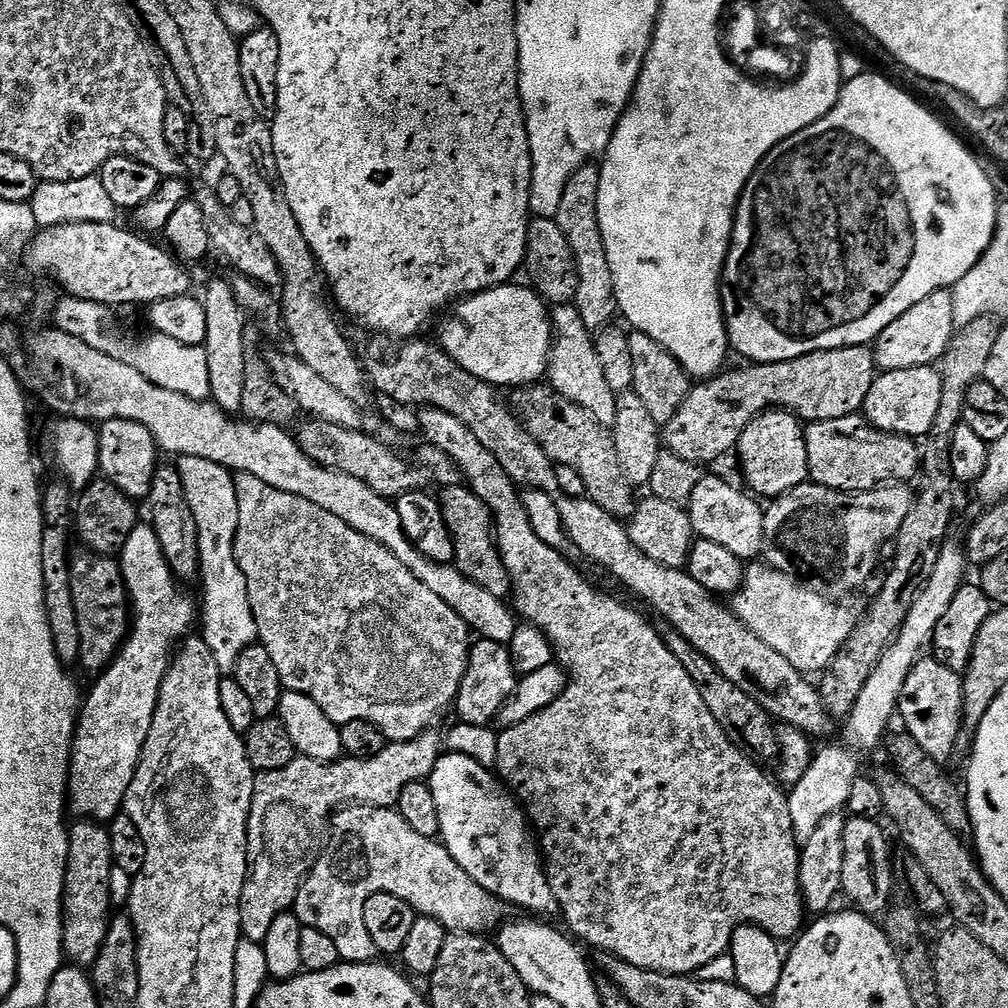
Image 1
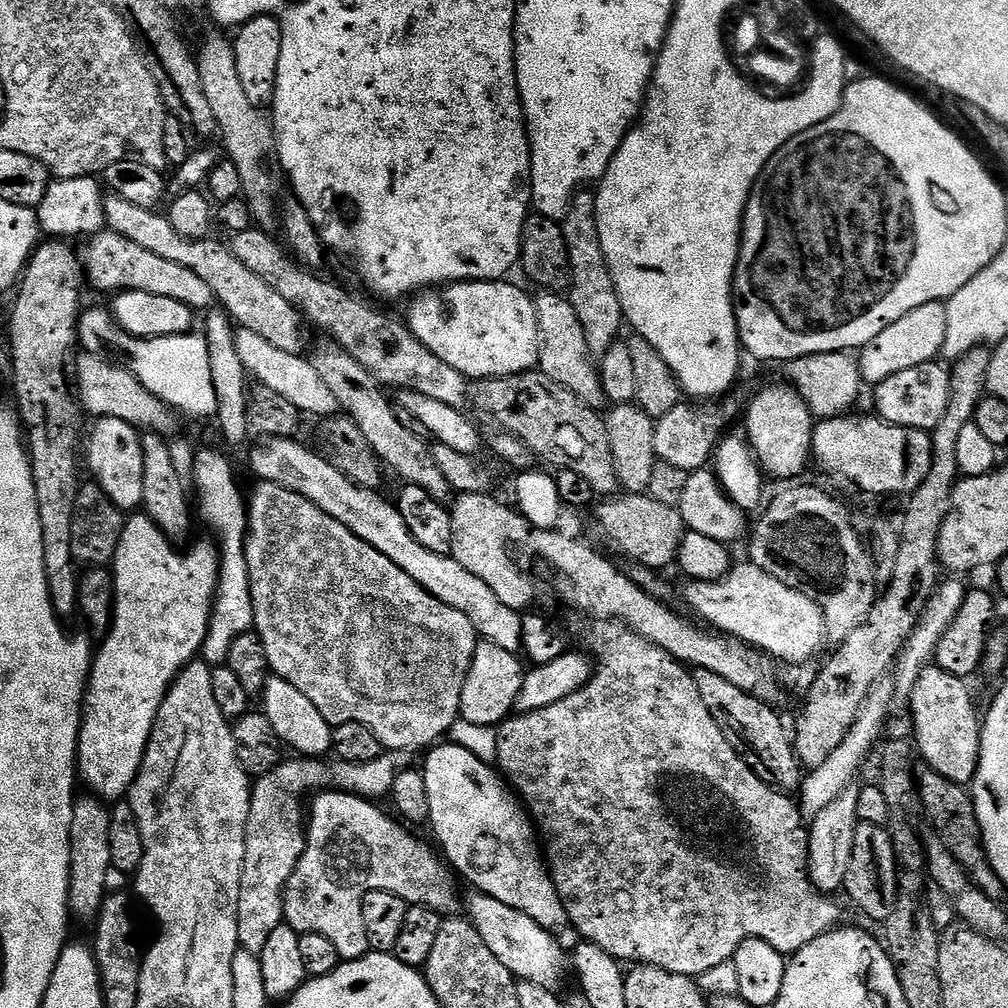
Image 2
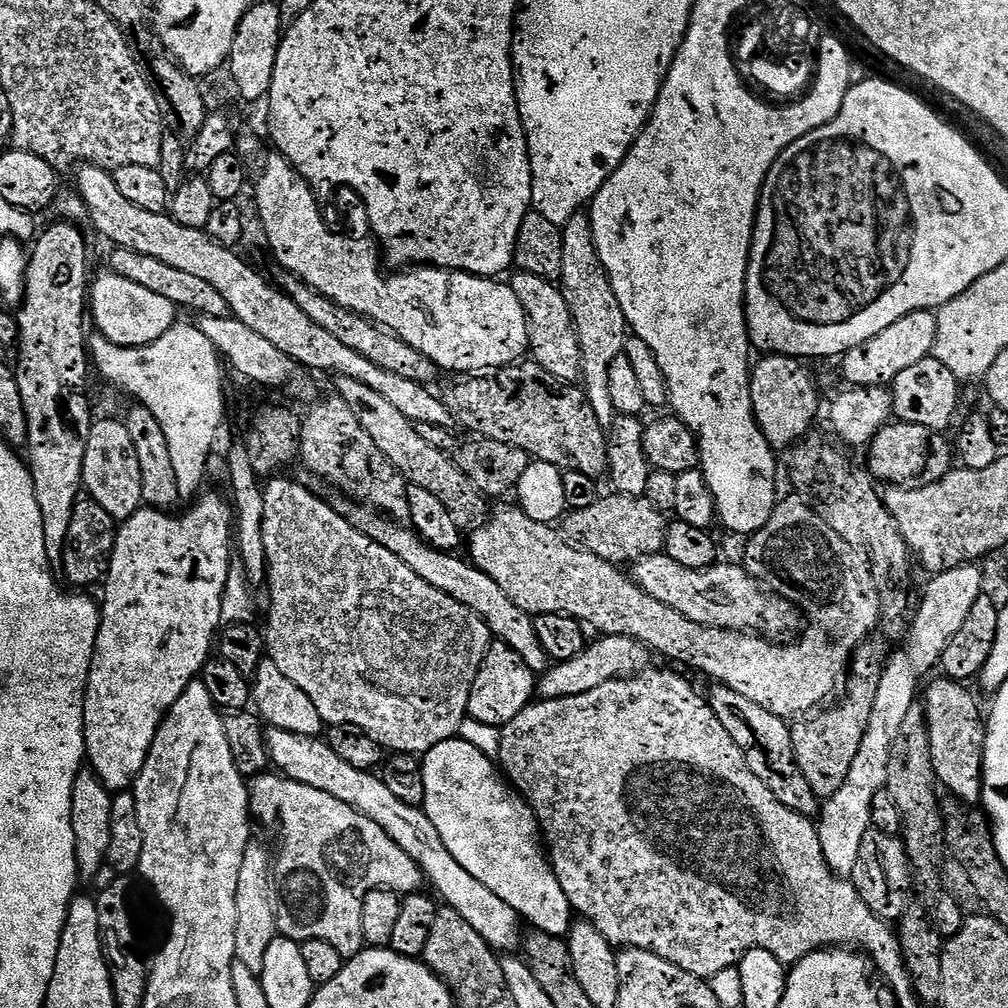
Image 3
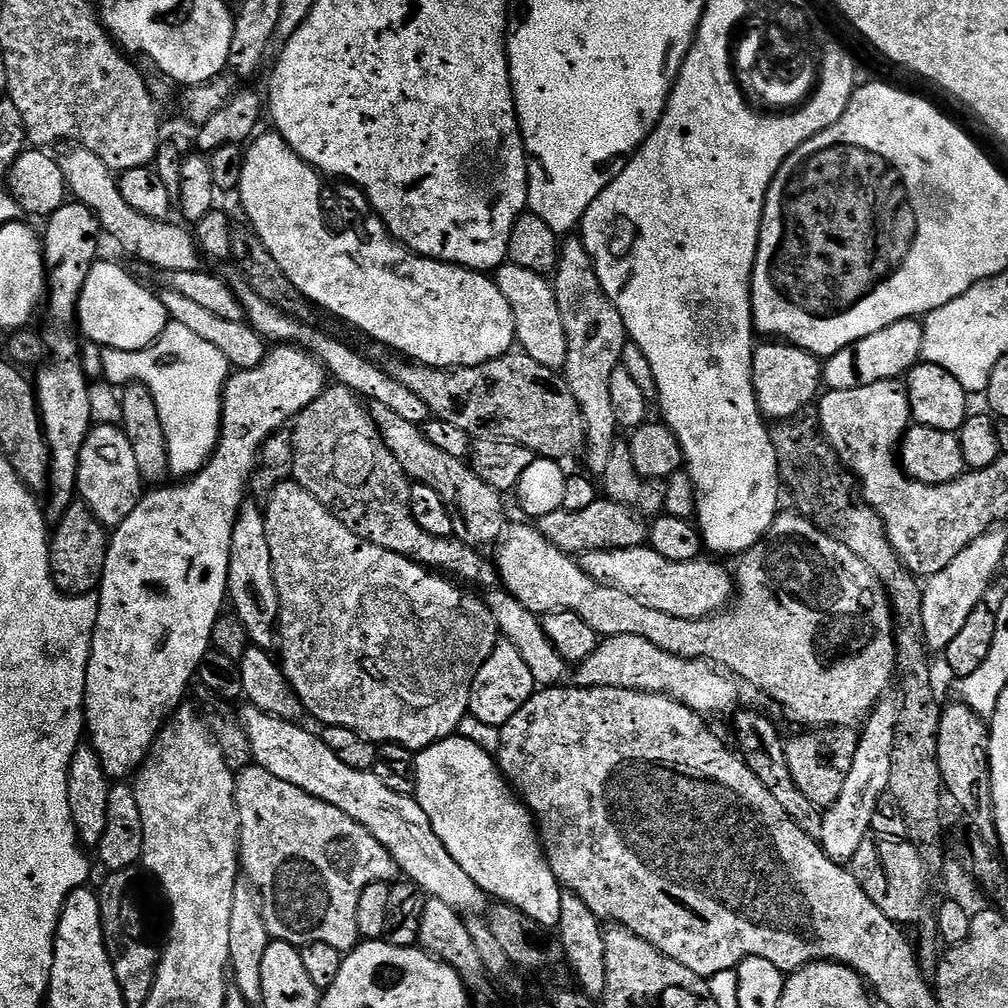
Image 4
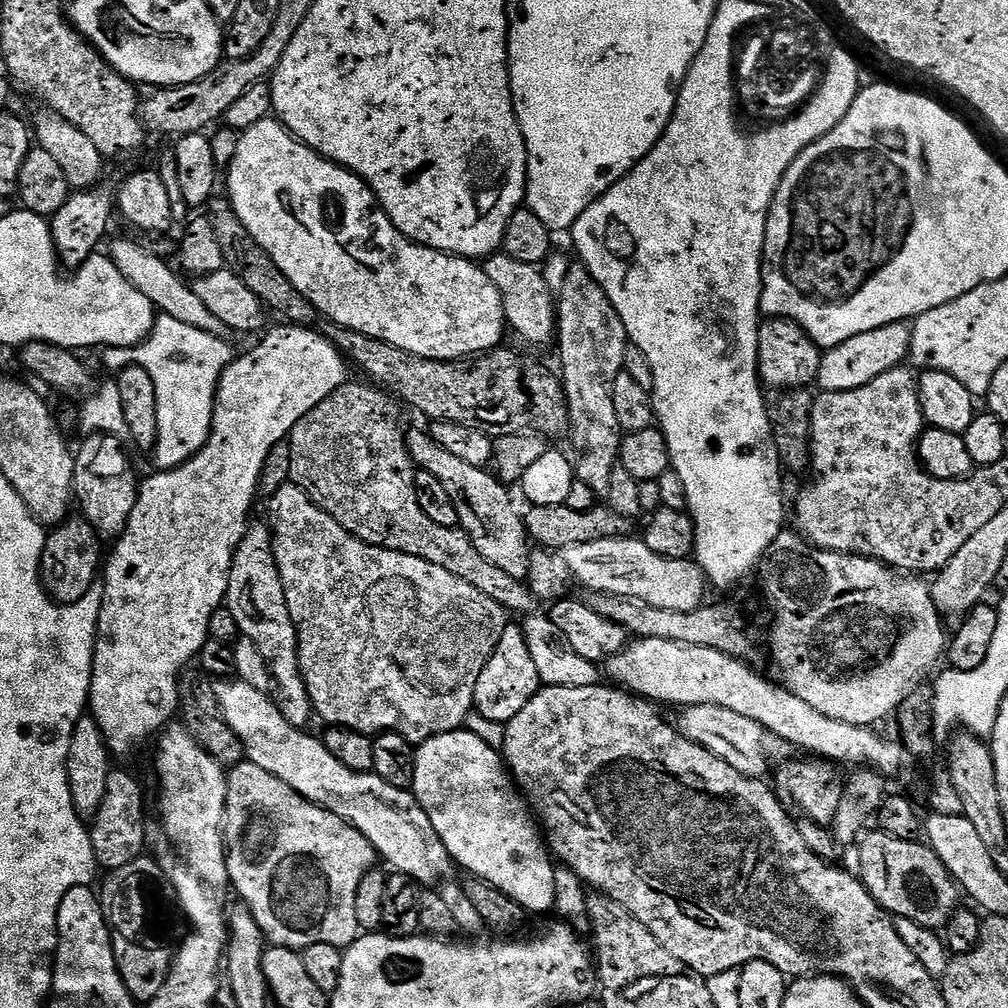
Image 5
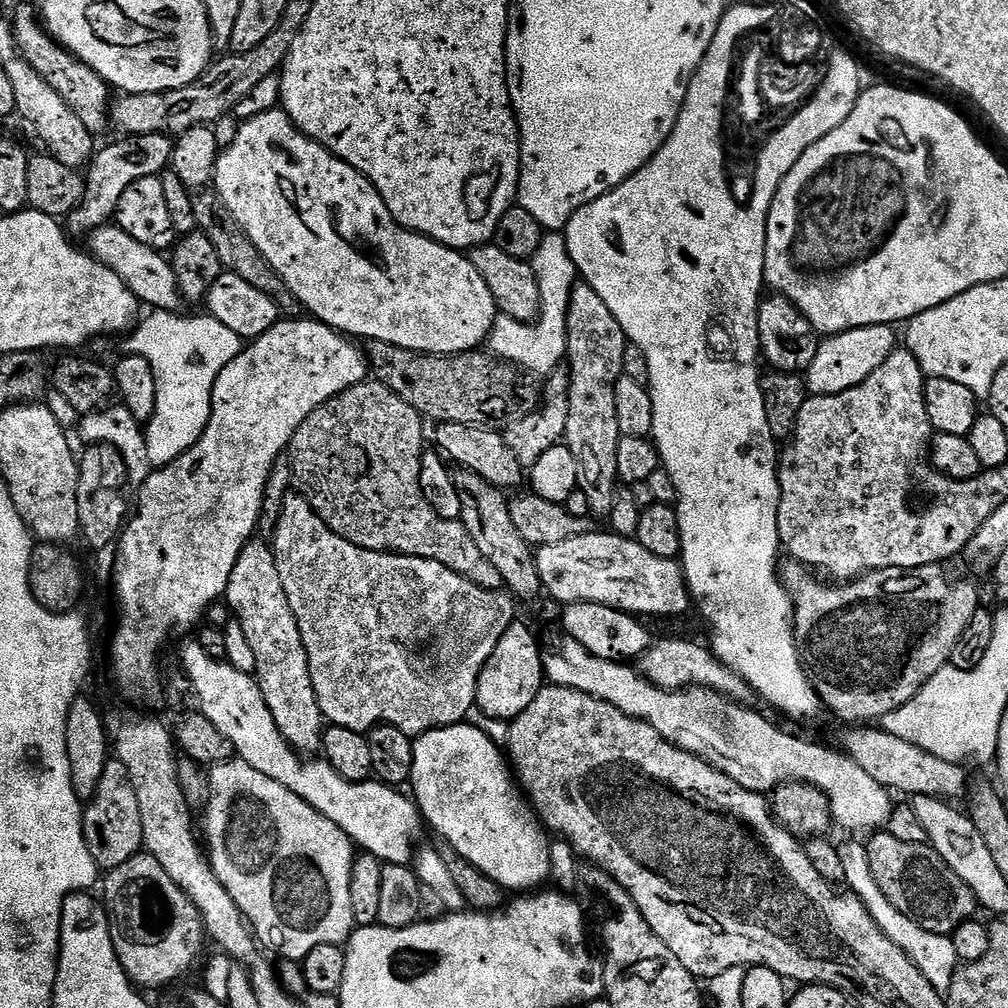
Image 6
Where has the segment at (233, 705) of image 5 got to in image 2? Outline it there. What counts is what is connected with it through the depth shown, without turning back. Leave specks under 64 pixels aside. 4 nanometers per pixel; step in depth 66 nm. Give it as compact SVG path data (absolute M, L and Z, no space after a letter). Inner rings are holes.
M476 890L468 900L467 919L482 934L482 942L490 946L494 958L506 966L519 981L529 980L543 988L559 989L564 975L570 972L570 956L559 944L553 933L547 932L534 918L522 914L522 910L514 910L506 906L506 902L498 902L498 898L487 896L484 892Z

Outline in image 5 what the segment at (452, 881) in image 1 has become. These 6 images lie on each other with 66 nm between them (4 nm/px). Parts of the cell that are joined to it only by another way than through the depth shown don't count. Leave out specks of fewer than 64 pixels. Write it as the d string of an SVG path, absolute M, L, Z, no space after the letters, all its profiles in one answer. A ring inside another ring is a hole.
M247 762L231 765L226 790L224 847L228 853L231 887L236 887L239 899L258 922L269 945L302 950L314 946L314 942L327 942L343 950L361 935L358 914L354 914L354 898L358 898L362 878L377 867L374 846L354 830L350 822L302 798L302 794L290 790L282 778L274 778L274 774L262 770L262 766Z

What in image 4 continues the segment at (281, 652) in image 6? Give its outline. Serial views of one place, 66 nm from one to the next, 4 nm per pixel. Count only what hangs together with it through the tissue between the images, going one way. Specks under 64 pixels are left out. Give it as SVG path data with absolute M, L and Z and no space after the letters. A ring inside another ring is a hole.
M252 498L245 499L238 518L234 522L234 538L230 538L230 570L228 571L228 595L234 607L234 615L246 626L249 641L255 647L272 650L278 644L280 603L278 586L274 582L274 562L270 558L270 546L266 542L266 518L264 508Z

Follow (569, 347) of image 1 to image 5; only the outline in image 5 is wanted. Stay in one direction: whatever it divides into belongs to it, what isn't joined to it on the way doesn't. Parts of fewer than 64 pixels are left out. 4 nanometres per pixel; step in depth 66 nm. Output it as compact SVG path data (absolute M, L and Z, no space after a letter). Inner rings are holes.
M503 254L487 257L482 264L483 270L498 286L498 294L502 294L502 310L509 329L512 328L524 340L532 344L544 344L556 338L556 305L557 297L553 288L548 285L543 271L535 264L518 262L518 258L510 258Z

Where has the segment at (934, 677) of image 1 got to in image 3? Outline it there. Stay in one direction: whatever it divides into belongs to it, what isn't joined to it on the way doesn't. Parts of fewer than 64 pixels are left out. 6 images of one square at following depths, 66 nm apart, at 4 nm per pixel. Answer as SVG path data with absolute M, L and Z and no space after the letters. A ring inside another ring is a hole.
M939 678L927 688L922 696L924 713L928 719L928 733L930 734L930 758L934 762L934 774L939 787L944 788L955 799L969 806L976 806L984 798L984 733L986 720L980 716L980 704L972 697L971 687L965 686L959 680Z

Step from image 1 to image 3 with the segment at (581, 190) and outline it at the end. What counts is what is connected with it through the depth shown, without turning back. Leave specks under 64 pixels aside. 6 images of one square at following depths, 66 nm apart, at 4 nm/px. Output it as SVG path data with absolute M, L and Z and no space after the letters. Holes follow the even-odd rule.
M587 211L576 212L570 222L562 225L562 274L558 287L566 298L566 306L570 306L572 323L576 325L578 346L582 350L580 380L584 393L590 406L594 406L598 422L607 426L614 415L610 402L610 366L614 358L624 355L624 343L628 341L630 329L628 320L622 314L618 294L614 294L608 271L598 258L592 218Z

